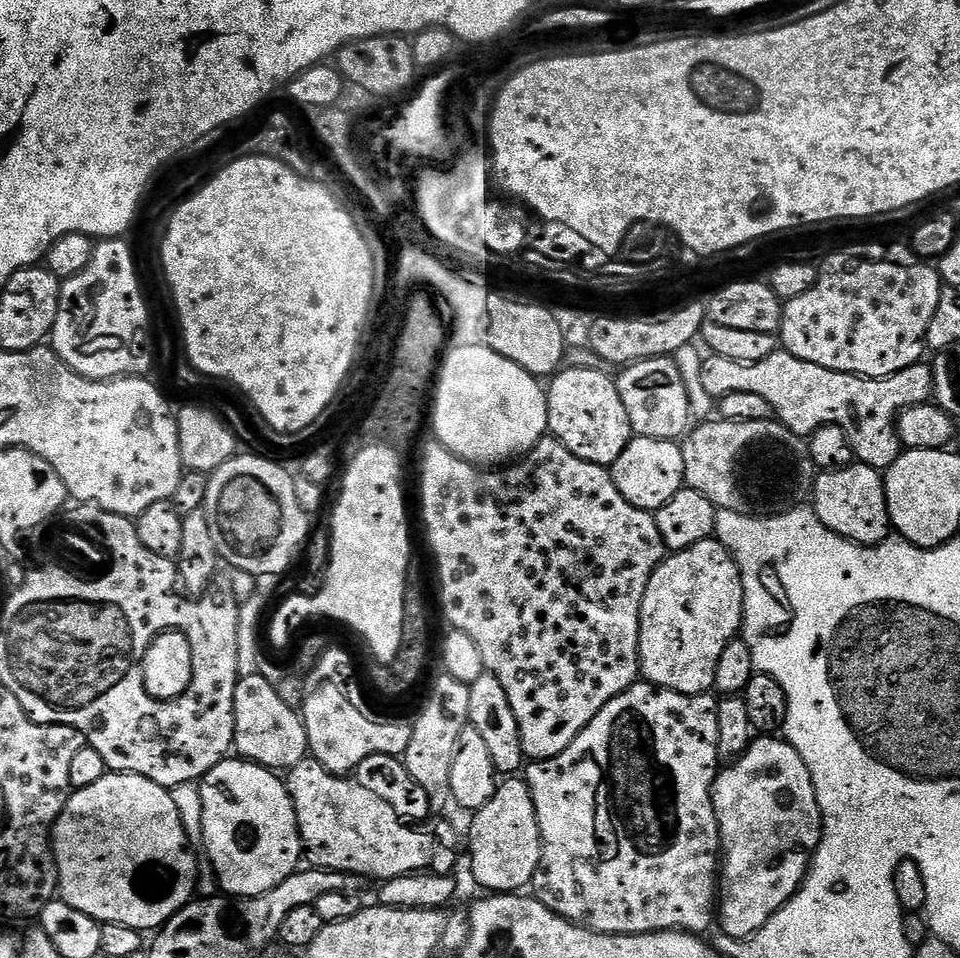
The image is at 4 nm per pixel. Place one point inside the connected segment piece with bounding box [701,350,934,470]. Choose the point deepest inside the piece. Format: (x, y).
(805, 398)

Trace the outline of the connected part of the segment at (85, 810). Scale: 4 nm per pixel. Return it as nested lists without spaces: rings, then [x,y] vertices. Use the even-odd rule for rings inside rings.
[[[108,772],[102,778],[98,778],[94,786],[75,789],[68,797],[64,813],[57,818],[56,827],[52,830],[52,850],[56,854],[56,873],[60,875],[59,899],[74,906],[74,910],[82,910],[82,914],[90,914],[90,918],[99,920],[101,924],[121,924],[141,930],[149,930],[148,928],[159,930],[173,914],[181,912],[190,903],[196,891],[198,856],[192,845],[188,843],[188,835],[182,826],[182,818],[178,818],[178,806],[174,806],[171,791],[150,782],[150,778],[142,778],[133,772]]]

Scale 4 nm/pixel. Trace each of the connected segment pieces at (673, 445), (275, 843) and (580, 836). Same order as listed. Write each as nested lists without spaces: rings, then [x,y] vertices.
[[[636,436],[622,450],[622,454],[610,465],[614,486],[636,508],[643,512],[655,513],[657,508],[666,506],[674,494],[685,487],[684,482],[684,450],[677,441],[659,440]]]
[[[229,758],[214,766],[199,781],[202,794],[203,851],[212,863],[221,889],[232,898],[255,898],[274,890],[301,867],[304,840],[298,826],[294,802],[288,793],[287,783],[280,780],[271,768],[263,768],[250,760]]]
[[[637,682],[631,688],[625,690],[618,698],[614,698],[610,703],[595,716],[592,721],[558,754],[549,760],[533,760],[527,765],[526,779],[528,789],[534,798],[534,810],[538,814],[538,826],[540,827],[540,837],[542,838],[542,854],[540,855],[540,865],[534,874],[530,885],[535,899],[541,900],[551,912],[566,918],[571,924],[579,924],[582,928],[589,928],[591,932],[601,932],[611,936],[637,936],[647,932],[690,932],[693,934],[704,934],[708,927],[714,924],[714,905],[718,900],[718,869],[722,864],[722,845],[720,842],[720,824],[716,821],[714,806],[712,805],[712,784],[716,780],[718,765],[721,763],[720,751],[718,750],[718,714],[716,713],[717,701],[711,700],[711,695],[687,696],[681,692],[671,692],[668,688],[657,688],[656,685],[647,682]]]

